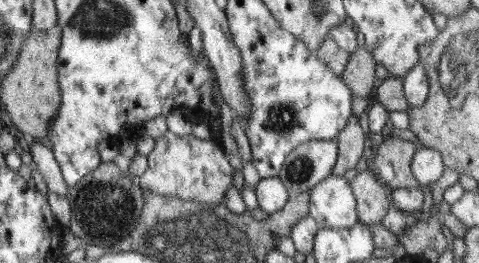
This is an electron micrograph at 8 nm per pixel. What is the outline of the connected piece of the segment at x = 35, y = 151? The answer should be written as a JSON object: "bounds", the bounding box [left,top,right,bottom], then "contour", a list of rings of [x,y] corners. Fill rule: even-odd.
{"bounds":[26,142,70,196],"contour":[[[34,142],[32,146],[30,146],[26,158],[31,165],[40,171],[40,174],[42,174],[51,192],[67,196],[70,188],[64,180],[63,174],[61,173],[58,162],[54,159],[53,151],[50,146],[44,146],[42,142]]]}

